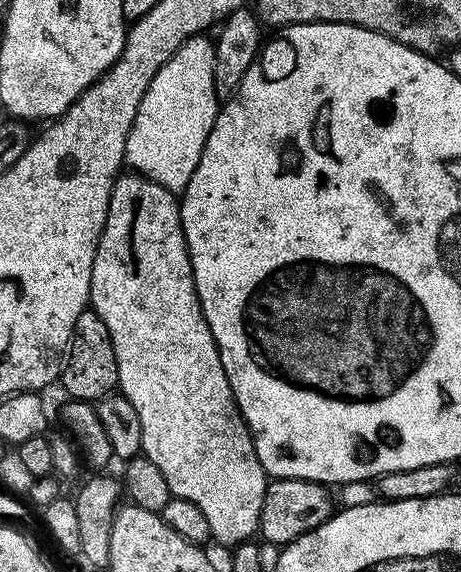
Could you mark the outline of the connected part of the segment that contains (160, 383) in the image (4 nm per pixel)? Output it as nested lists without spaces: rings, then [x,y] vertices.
[[[120,173],[93,260],[89,306],[109,328],[113,352],[117,352],[118,389],[137,408],[141,420],[142,453],[161,468],[174,497],[193,500],[205,512],[212,539],[234,548],[256,537],[269,475],[257,456],[251,430],[239,411],[233,388],[229,388],[225,368],[221,368],[213,332],[201,312],[179,203],[172,191],[142,174]]]

